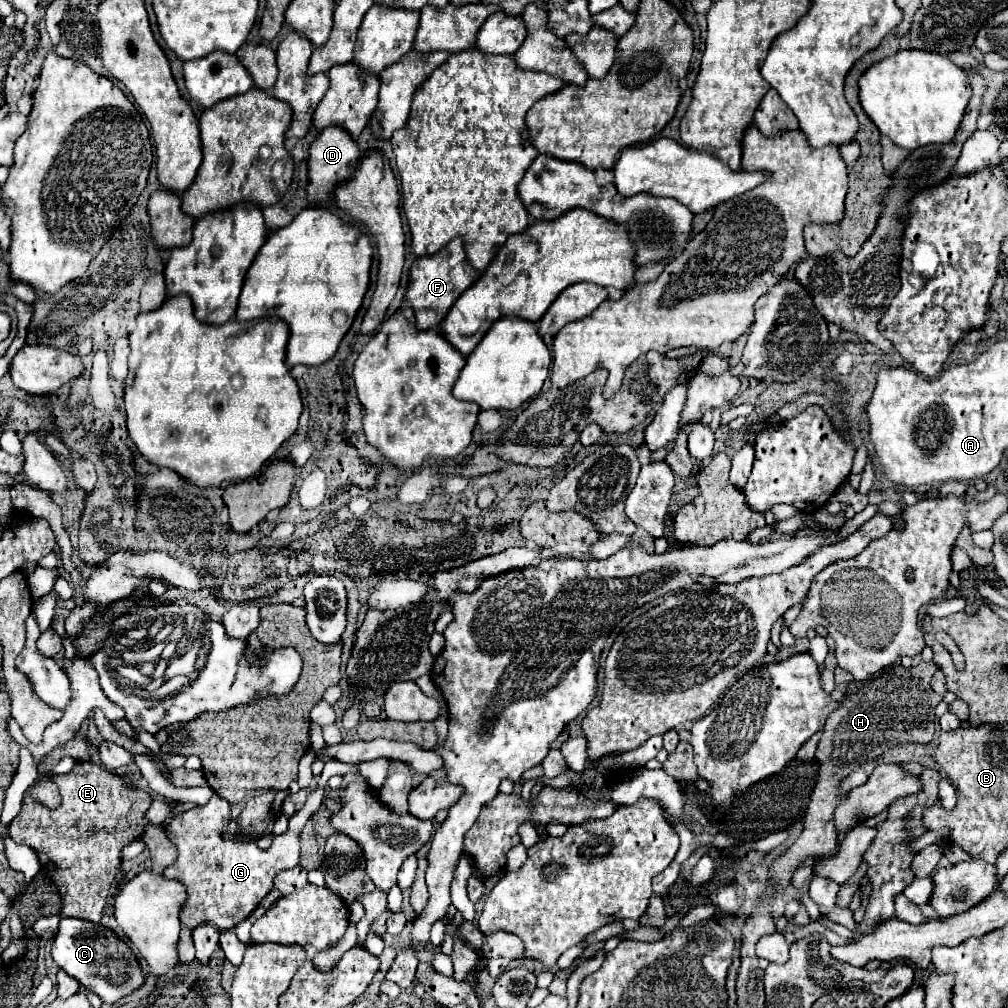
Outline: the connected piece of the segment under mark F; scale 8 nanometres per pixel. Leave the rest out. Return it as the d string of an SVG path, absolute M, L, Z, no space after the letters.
M461 238L451 240L445 248L441 248L437 254L431 256L421 256L413 262L409 270L409 284L405 292L405 300L415 312L417 318L417 328L429 330L439 326L439 322L445 318L449 308L455 304L455 300L479 278L481 274L469 266L465 252L463 252L463 242Z

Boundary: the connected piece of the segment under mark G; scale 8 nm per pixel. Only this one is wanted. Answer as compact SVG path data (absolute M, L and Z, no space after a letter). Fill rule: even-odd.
M311 790L303 810L289 818L289 828L285 834L273 836L269 850L259 850L257 844L237 844L221 838L223 826L229 818L229 802L217 794L211 796L205 806L195 806L177 814L167 826L167 838L177 846L179 856L177 862L163 872L163 876L181 880L187 888L187 902L181 908L181 922L191 930L205 922L217 926L219 930L227 930L247 918L273 890L273 876L279 870L299 864L299 834L311 814L321 806L321 802L323 790Z

